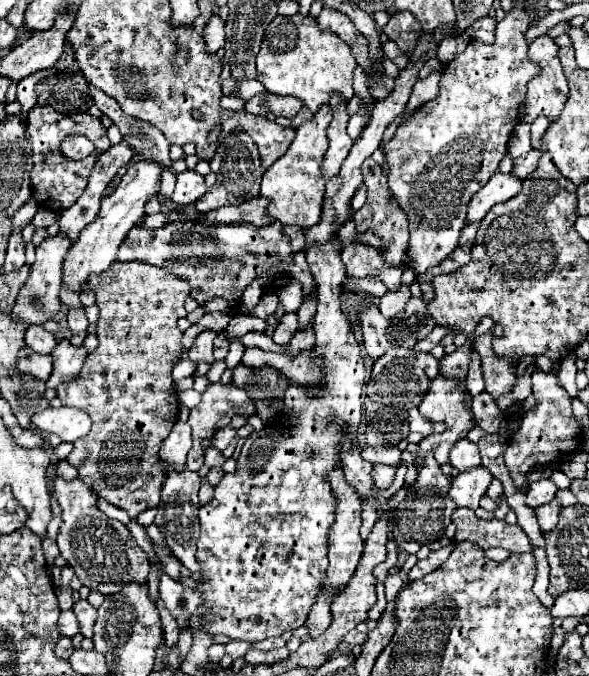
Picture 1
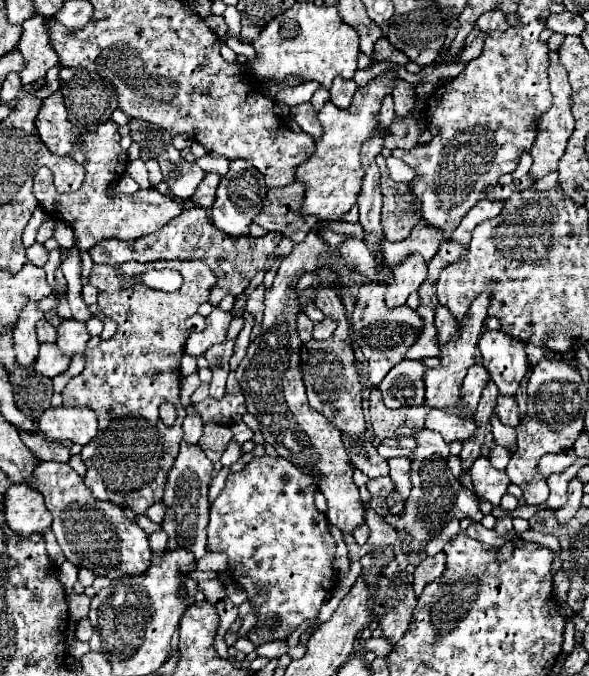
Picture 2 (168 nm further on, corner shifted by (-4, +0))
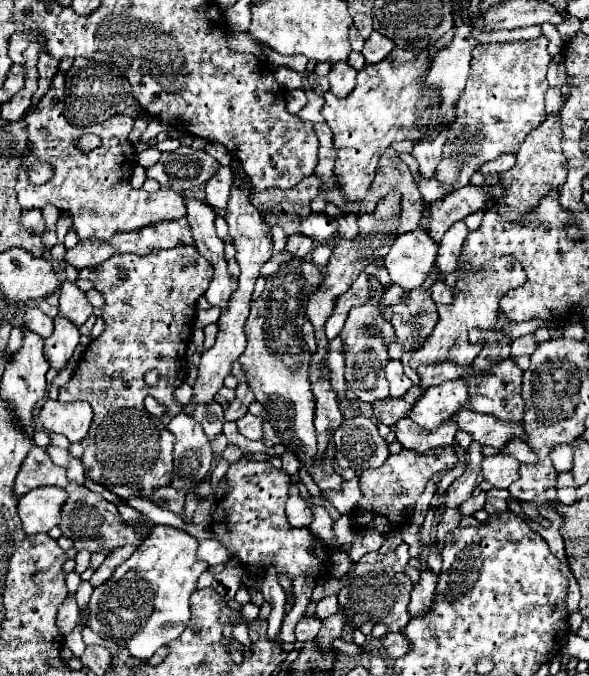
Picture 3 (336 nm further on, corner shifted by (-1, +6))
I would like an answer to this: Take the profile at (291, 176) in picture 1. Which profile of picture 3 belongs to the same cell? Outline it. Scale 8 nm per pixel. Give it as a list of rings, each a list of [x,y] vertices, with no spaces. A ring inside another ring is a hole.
[[[393,48],[383,62],[367,64],[357,74],[355,90],[347,98],[325,94],[321,114],[333,130],[333,150],[337,154],[333,176],[347,200],[363,200],[375,178],[379,156],[391,142],[427,138],[437,126],[439,98],[437,92],[425,92],[421,76],[431,66],[427,50],[417,56],[411,48]]]

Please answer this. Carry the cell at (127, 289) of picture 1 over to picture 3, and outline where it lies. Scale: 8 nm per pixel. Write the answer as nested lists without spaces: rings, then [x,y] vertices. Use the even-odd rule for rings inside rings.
[[[195,246],[157,250],[147,256],[121,254],[99,266],[79,270],[79,278],[91,280],[105,298],[101,310],[105,330],[87,348],[71,382],[59,390],[59,400],[79,398],[93,406],[93,430],[81,442],[85,448],[81,462],[87,476],[123,500],[131,496],[149,498],[157,488],[171,482],[175,436],[167,430],[167,422],[173,414],[183,412],[183,408],[171,406],[173,394],[189,372],[185,350],[191,340],[195,302],[205,294],[211,276],[213,268]],[[119,270],[127,272],[127,280],[117,280]],[[149,370],[159,372],[159,382],[153,388],[143,380]],[[147,394],[167,408],[161,418],[149,414],[143,406],[131,406],[135,404],[129,402],[131,398],[145,398]]]

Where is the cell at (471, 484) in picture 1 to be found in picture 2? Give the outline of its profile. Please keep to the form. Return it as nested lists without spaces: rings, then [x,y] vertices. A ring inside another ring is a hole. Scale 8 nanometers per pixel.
[[[480,456],[474,462],[470,476],[472,476],[474,488],[478,492],[478,498],[486,498],[494,506],[500,506],[500,498],[508,492],[508,486],[510,486],[508,474],[502,470],[496,470],[488,458]]]

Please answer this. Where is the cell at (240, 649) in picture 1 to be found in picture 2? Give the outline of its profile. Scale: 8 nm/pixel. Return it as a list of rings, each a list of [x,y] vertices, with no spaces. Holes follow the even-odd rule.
[[[272,640],[266,646],[264,644],[258,646],[256,652],[258,652],[258,656],[266,656],[266,658],[280,658],[282,654],[288,652],[288,644],[286,644],[286,640]]]

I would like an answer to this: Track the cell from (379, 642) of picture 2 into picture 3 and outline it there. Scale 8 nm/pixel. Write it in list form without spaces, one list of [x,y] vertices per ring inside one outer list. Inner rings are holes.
[[[387,632],[387,634],[381,638],[381,644],[383,644],[385,654],[387,654],[391,660],[395,660],[395,658],[399,658],[401,654],[407,652],[407,640],[403,638],[403,634]]]

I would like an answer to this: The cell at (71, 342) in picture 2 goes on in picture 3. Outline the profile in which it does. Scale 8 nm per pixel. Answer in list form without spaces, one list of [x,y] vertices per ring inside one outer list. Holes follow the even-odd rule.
[[[63,282],[61,284],[61,296],[59,296],[59,316],[71,320],[75,326],[81,326],[87,322],[87,318],[93,314],[93,306],[87,302],[85,294],[73,284]]]

